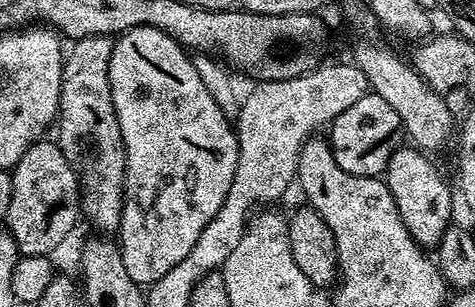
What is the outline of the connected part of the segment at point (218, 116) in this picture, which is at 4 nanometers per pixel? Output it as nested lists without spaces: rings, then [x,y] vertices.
[[[131,27],[114,40],[109,61],[109,85],[113,93],[113,105],[117,113],[117,121],[121,125],[121,137],[125,141],[124,153],[127,154],[127,182],[124,185],[123,212],[121,213],[120,227],[117,232],[117,244],[124,257],[126,272],[133,281],[140,285],[156,283],[177,261],[181,261],[197,245],[197,237],[201,237],[201,229],[213,221],[213,213],[221,209],[225,201],[225,193],[229,193],[229,185],[233,185],[233,173],[237,169],[237,157],[239,156],[239,141],[236,128],[232,120],[217,105],[217,102],[205,87],[197,69],[194,68],[192,56],[188,54],[184,46],[171,35],[167,35],[159,28]]]

